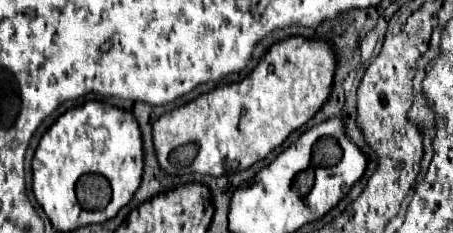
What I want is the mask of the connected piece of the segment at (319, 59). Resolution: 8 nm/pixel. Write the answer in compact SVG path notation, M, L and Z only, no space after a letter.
M288 38L280 44L274 44L270 52L260 60L260 64L250 72L248 78L230 86L220 86L208 94L202 94L192 102L166 112L154 122L152 142L154 142L154 152L160 168L168 172L168 152L184 144L196 144L198 156L190 166L194 174L218 178L218 176L236 172L240 164L242 164L242 170L248 170L250 164L256 164L258 160L266 158L296 128L304 126L320 110L320 106L326 102L332 88L334 66L336 66L334 52L330 44L326 44L324 40L314 42L304 38Z

